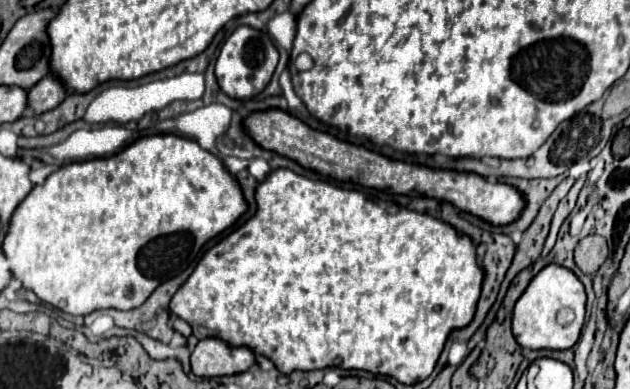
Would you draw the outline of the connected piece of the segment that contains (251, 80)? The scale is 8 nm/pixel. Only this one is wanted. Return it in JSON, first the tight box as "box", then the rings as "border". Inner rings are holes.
{"box":[215,25,279,99],"border":[[[241,25],[229,35],[225,45],[221,47],[221,53],[215,63],[215,77],[217,77],[221,91],[227,93],[229,97],[251,99],[267,87],[267,83],[277,67],[277,61],[279,61],[279,53],[273,45],[273,41],[269,39],[269,35],[265,31]]]}

